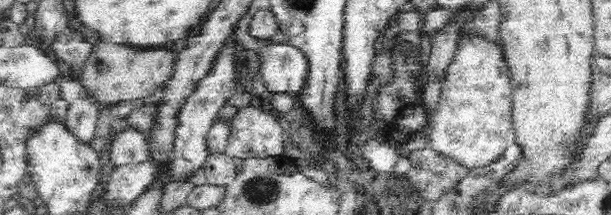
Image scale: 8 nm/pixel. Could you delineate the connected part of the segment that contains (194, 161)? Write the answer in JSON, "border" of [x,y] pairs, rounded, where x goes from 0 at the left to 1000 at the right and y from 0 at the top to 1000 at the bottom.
{"border":[[[380,177],[355,265],[350,312],[340,353],[336,353],[318,414],[318,428],[304,460],[290,530],[290,572],[285,600],[283,721],[285,735],[273,763],[275,847],[304,847],[311,837],[337,753],[340,735],[340,665],[337,633],[357,521],[367,502],[373,447],[378,437],[381,363],[386,353],[386,284],[391,265],[391,209]]]}

